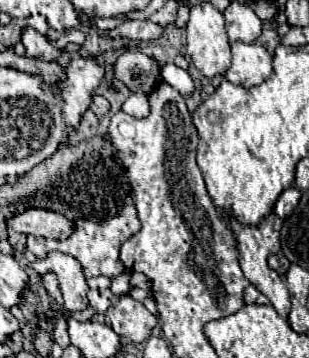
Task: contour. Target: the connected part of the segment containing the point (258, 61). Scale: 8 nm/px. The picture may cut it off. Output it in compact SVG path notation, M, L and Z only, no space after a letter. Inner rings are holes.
M233 43L231 45L233 63L225 71L225 79L233 85L241 85L245 89L253 85L261 85L271 73L271 55L263 45L257 43Z

